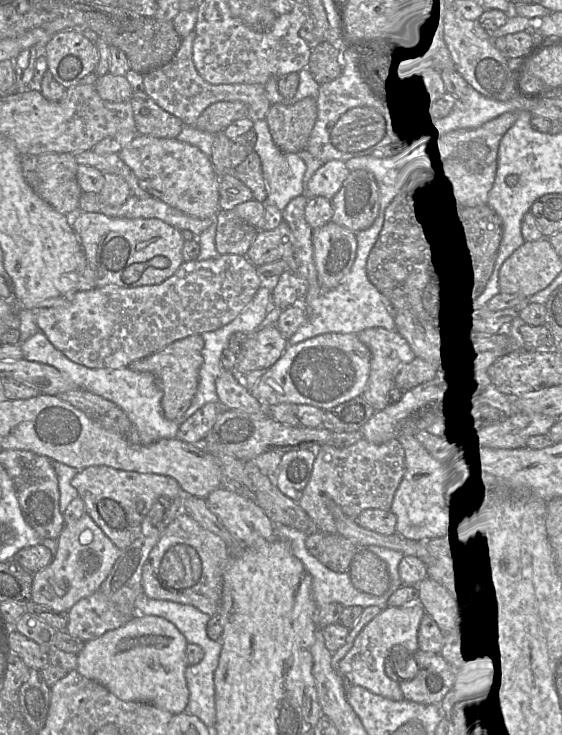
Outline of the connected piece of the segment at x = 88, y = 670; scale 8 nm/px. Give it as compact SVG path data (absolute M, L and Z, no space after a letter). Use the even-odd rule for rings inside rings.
M136 615L125 625L85 642L83 650L77 655L77 671L106 687L120 700L149 703L177 715L186 711L189 702L185 678L187 644L185 636L168 620L159 616Z

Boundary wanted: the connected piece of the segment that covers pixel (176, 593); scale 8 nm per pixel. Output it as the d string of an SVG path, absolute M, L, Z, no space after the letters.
M181 511L163 530L142 569L142 589L151 599L192 605L210 617L219 612L223 571L230 559L224 541Z

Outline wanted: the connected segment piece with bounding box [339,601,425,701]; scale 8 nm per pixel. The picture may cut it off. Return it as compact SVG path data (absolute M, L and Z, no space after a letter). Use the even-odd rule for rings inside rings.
M420 601L413 602L411 604L403 605L403 606L386 606L384 609L382 609L377 616L375 616L369 623L366 624L366 626L363 628L363 630L356 637L352 648L343 657L343 659L340 660L339 669L340 669L341 673L342 673L342 677L344 678L344 680L348 680L351 685L362 686L362 687L370 690L374 694L380 695L380 696L385 697L387 699L390 699L390 700L393 700L393 701L401 701L401 700L403 700L404 695L402 693L402 690L401 690L399 684L396 681L389 678L388 675L386 674L385 664L386 664L388 659L391 659L391 658L393 659L393 655L397 654L397 651L398 651L399 648L404 649L407 652L407 653L401 653L401 654L406 654L407 659L410 658L410 655L414 655L414 653L417 650L419 650L418 649L418 630L419 630L421 619L422 619L424 614L425 614L425 610L424 610L424 607L423 607L423 605L421 604Z

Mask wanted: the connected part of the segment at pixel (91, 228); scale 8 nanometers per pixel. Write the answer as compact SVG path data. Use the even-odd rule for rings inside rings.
M81 212L73 229L94 273L96 288L112 284L124 288L159 285L184 262L182 233L157 218L112 218L98 212Z

